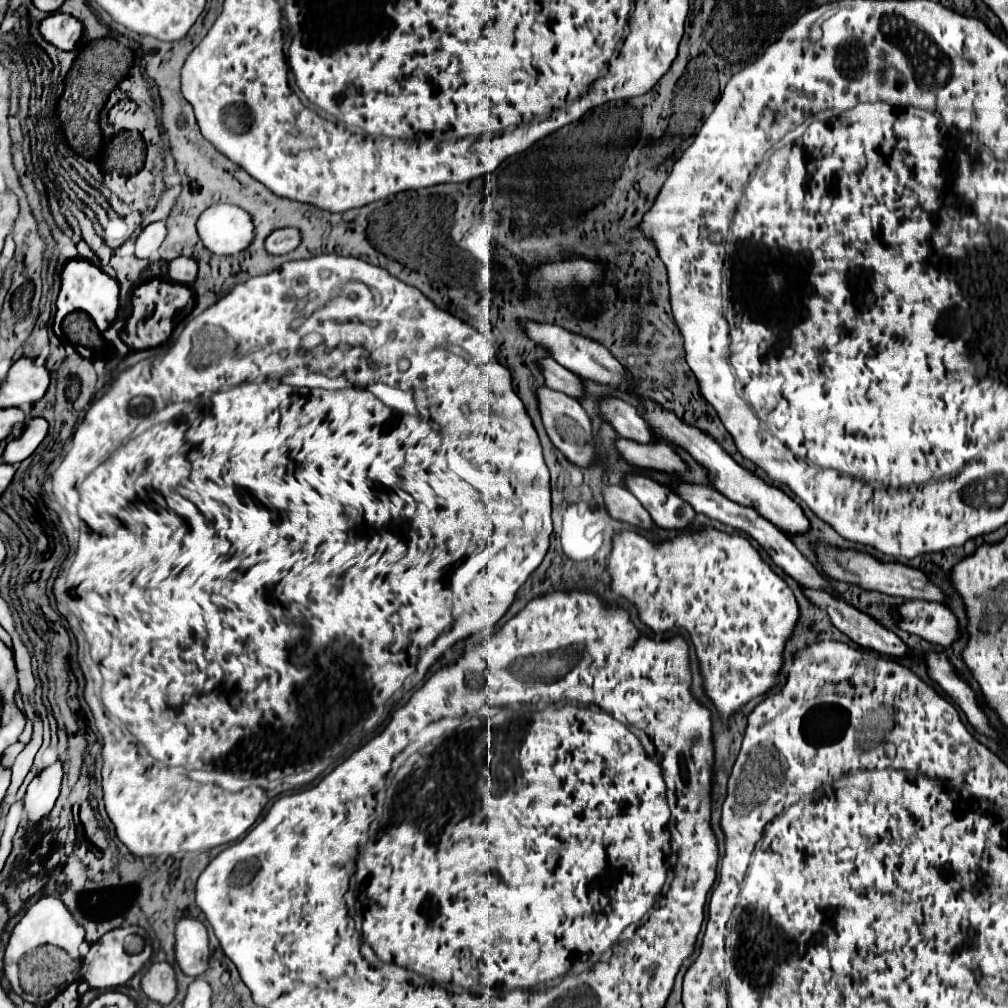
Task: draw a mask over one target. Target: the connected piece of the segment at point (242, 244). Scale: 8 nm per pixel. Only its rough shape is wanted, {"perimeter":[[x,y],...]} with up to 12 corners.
{"perimeter":[[216,204],[198,220],[204,246],[238,254],[256,238],[250,214]]}

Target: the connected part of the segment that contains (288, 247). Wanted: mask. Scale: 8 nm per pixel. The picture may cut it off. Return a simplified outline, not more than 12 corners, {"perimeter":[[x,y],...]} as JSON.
{"perimeter":[[296,228],[274,230],[266,238],[266,250],[282,256],[302,242]]}

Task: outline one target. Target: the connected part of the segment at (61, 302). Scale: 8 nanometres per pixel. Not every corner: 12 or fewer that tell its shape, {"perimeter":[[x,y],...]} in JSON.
{"perimeter":[[88,260],[62,272],[56,324],[86,312],[100,332],[118,314],[120,286]]}

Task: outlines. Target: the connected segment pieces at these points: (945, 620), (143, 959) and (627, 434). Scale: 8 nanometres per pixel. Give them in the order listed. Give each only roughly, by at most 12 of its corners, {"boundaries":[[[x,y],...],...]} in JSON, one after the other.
{"boundaries":[[[906,600],[900,630],[950,646],[956,616],[938,602]],[[140,926],[104,934],[84,956],[84,982],[114,988],[130,982],[152,950],[126,954],[124,938]],[[618,398],[602,400],[600,412],[622,438],[658,442],[636,408]]]}

